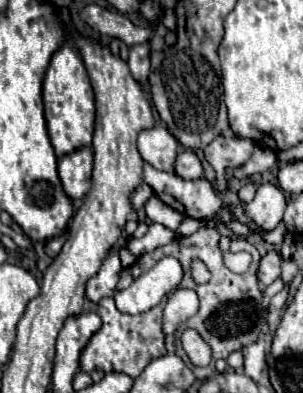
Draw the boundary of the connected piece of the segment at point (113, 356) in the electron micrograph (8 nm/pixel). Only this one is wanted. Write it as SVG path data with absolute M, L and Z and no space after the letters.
M105 297L99 301L97 305L97 315L103 319L103 325L101 329L91 337L91 341L87 343L87 347L83 349L81 357L79 357L79 369L85 371L85 373L91 373L93 369L103 369L105 373L111 373L111 371L121 371L121 373L127 373L129 377L139 377L141 371L151 363L151 359L157 359L161 355L165 355L165 333L163 333L163 307L165 307L165 301L159 303L157 307L153 307L149 313L141 313L141 315L127 315L127 313L121 313L117 307L115 307L115 299L111 297Z

